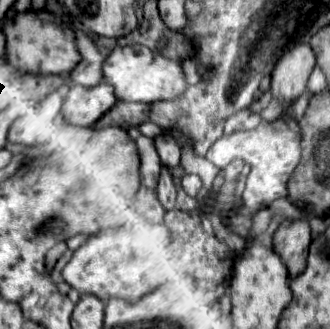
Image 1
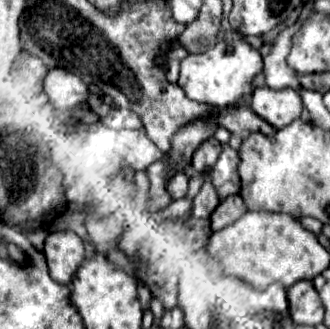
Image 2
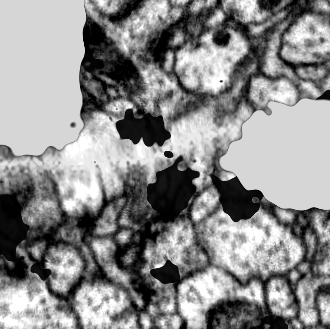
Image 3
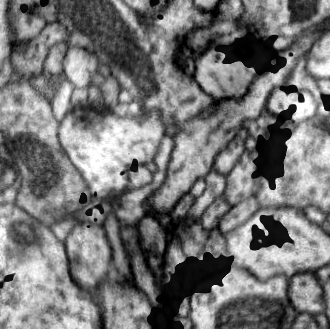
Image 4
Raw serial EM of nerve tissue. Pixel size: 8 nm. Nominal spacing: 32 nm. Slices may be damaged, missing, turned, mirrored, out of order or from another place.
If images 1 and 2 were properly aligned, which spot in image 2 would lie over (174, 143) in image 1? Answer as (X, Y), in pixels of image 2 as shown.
(197, 146)

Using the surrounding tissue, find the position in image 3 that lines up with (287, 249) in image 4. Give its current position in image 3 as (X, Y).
(259, 249)

